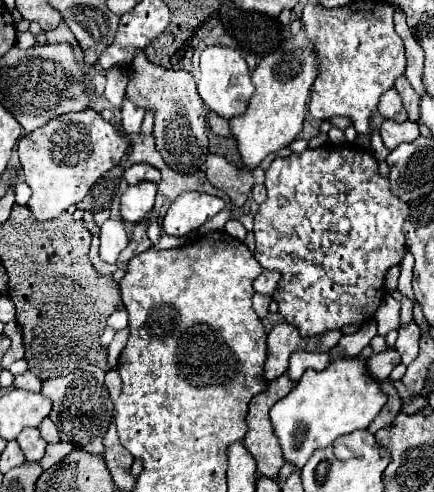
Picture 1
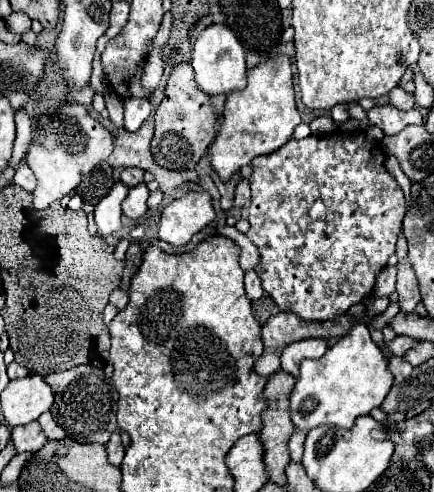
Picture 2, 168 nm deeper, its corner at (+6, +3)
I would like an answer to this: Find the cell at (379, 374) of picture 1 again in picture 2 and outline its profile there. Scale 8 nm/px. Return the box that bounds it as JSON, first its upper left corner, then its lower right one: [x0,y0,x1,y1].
[388,335,418,355]

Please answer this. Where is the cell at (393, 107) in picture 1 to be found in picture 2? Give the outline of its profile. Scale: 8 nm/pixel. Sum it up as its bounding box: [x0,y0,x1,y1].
[388,87,416,111]

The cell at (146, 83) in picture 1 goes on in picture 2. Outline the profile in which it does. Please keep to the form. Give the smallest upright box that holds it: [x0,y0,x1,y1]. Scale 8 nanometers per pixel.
[152,63,218,169]

